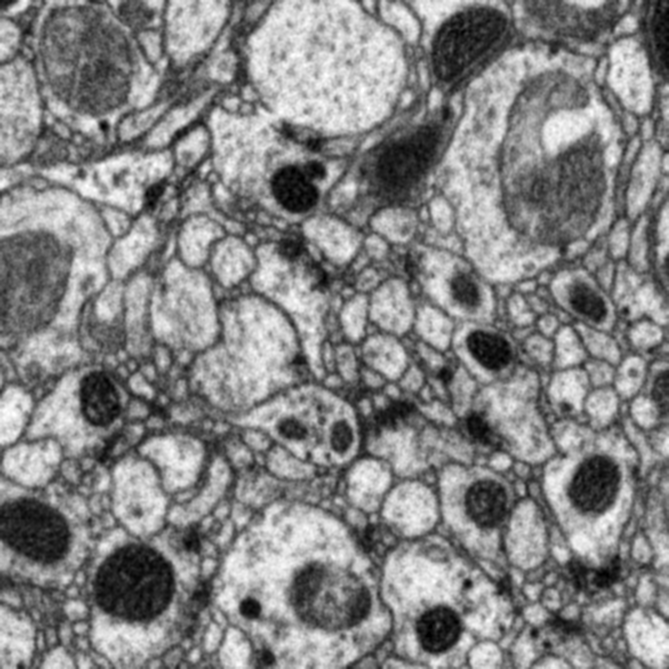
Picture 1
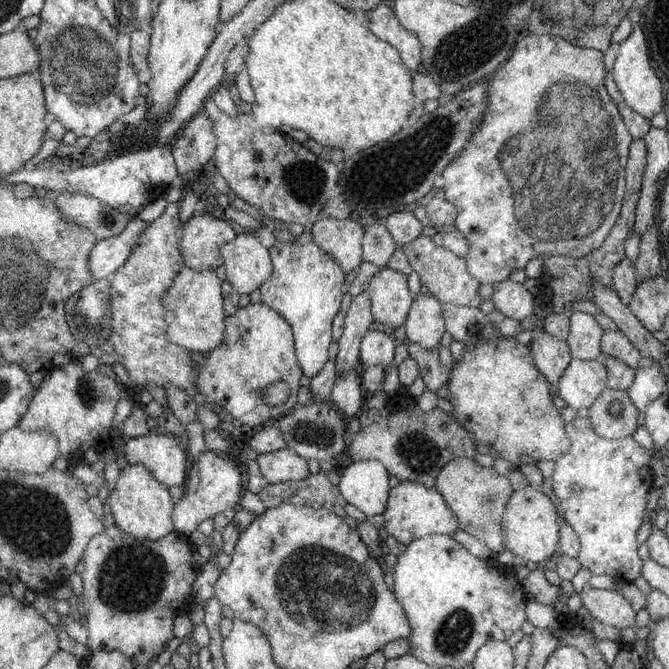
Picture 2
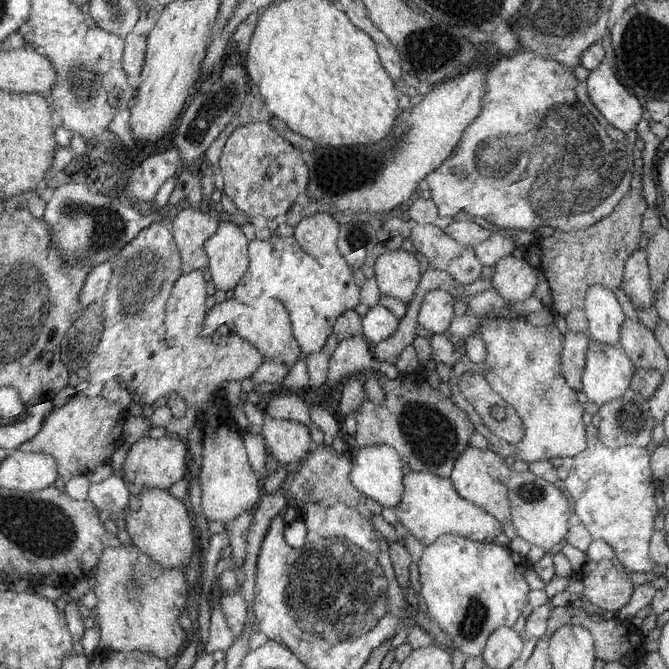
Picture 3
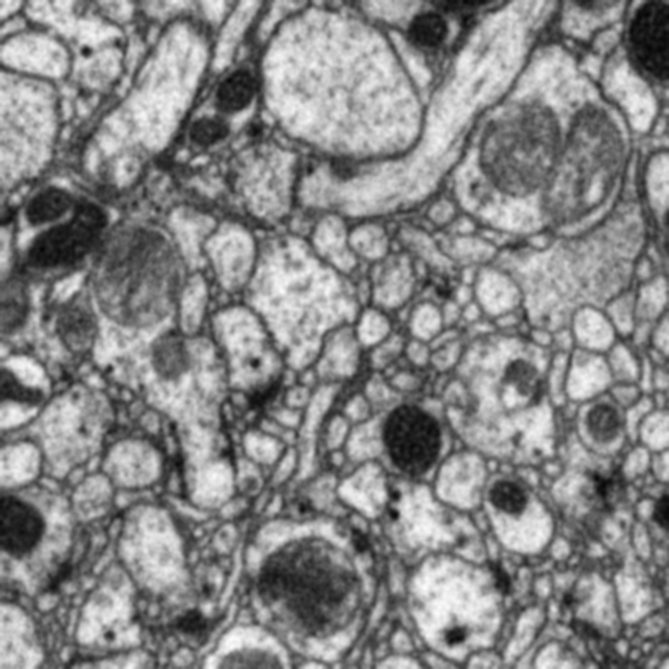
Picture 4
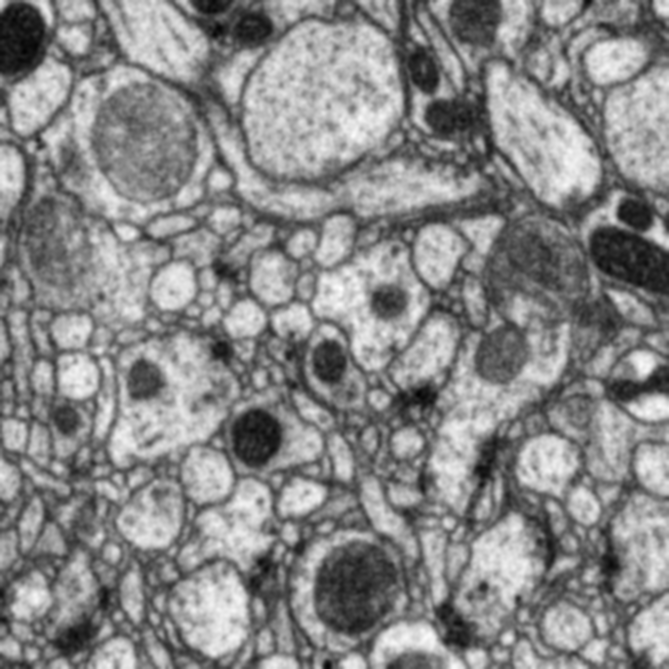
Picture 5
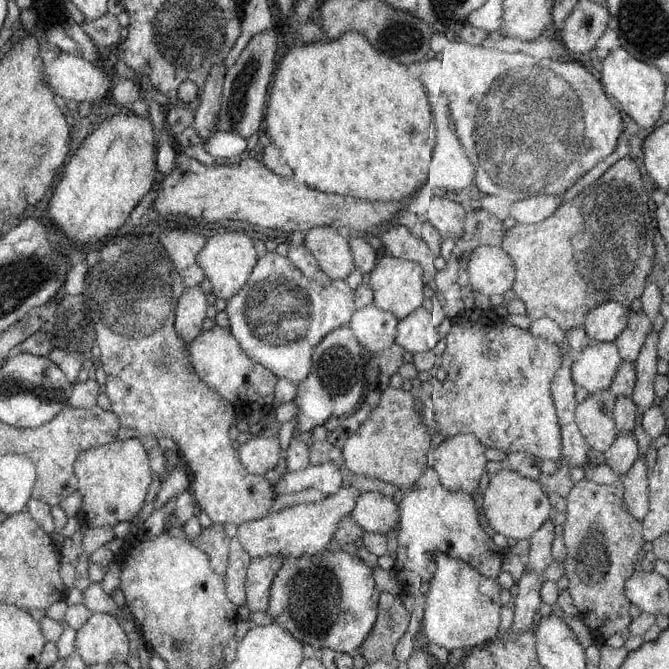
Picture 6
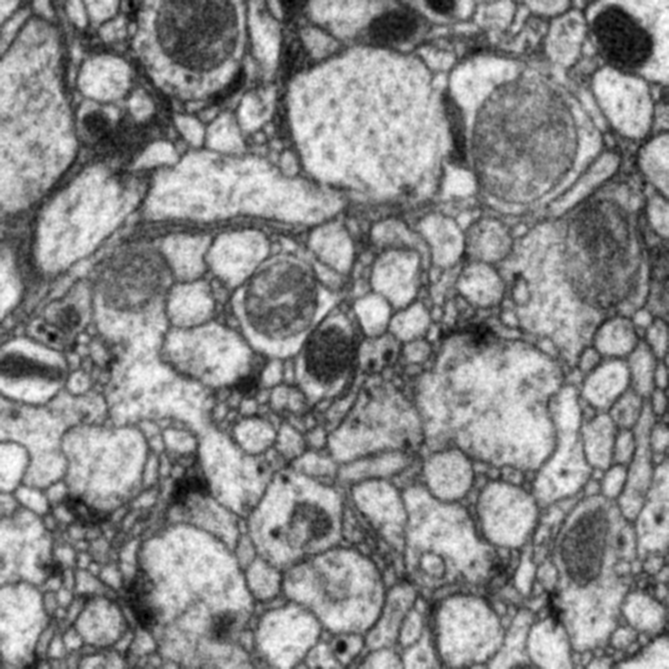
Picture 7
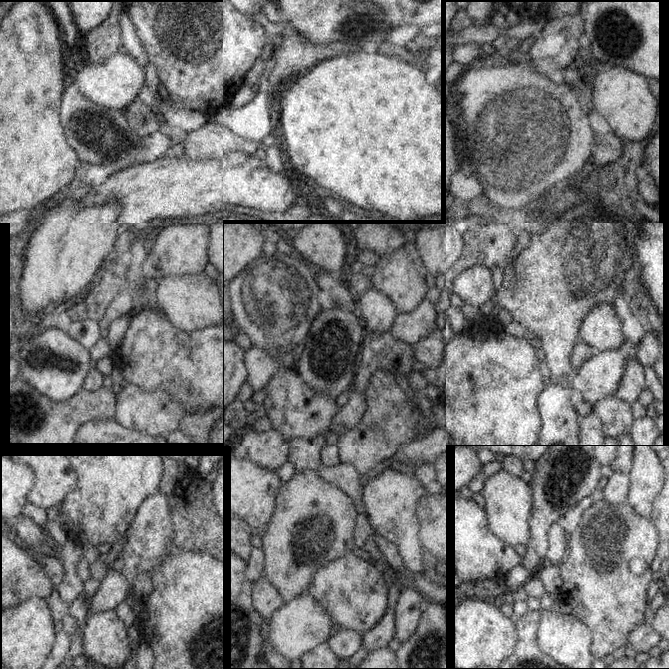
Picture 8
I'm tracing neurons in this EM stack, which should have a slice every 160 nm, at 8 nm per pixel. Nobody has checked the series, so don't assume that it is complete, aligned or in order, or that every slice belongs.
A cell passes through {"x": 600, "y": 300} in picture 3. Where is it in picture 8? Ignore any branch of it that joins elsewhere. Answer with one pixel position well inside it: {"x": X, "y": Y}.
{"x": 602, "y": 329}

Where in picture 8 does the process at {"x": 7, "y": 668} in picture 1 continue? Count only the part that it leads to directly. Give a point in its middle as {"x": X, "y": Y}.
{"x": 25, "y": 637}

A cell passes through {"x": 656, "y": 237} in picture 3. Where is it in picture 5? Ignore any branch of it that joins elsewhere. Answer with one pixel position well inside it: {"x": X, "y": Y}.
{"x": 23, "y": 355}

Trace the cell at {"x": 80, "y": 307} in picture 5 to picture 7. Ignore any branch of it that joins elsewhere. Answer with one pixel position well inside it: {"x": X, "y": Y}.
{"x": 594, "y": 265}

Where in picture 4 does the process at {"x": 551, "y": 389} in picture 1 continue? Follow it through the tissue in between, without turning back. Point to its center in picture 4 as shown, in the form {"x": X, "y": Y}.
{"x": 590, "y": 376}

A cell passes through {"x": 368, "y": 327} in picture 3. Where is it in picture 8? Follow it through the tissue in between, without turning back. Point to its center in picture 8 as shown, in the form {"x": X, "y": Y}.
{"x": 379, "y": 313}

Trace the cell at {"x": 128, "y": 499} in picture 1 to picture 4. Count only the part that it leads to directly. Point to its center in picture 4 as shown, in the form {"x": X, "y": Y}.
{"x": 151, "y": 546}

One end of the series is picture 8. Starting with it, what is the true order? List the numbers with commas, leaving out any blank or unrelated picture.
8, 7, 6, 5, 4, 3, 2, 1

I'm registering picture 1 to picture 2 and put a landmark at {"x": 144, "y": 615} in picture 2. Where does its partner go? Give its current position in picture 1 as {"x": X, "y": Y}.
{"x": 140, "y": 621}

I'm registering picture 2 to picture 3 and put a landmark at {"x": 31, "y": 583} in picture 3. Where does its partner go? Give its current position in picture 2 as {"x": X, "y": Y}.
{"x": 18, "y": 585}

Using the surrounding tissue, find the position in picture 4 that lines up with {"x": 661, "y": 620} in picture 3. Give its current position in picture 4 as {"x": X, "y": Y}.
{"x": 652, "y": 642}

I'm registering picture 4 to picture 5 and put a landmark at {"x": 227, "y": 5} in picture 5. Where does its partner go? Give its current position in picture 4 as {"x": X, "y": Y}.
{"x": 441, "y": 5}

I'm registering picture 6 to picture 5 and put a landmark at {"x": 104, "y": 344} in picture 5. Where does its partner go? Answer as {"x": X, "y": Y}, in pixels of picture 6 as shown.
{"x": 565, "y": 333}

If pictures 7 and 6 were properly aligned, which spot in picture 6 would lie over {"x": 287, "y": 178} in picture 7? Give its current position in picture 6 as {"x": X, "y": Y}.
{"x": 277, "y": 182}

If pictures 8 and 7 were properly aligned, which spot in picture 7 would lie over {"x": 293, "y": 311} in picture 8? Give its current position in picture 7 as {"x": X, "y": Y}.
{"x": 294, "y": 311}

